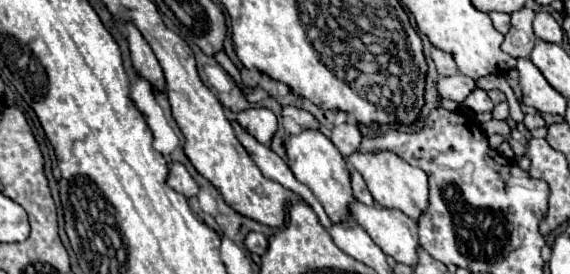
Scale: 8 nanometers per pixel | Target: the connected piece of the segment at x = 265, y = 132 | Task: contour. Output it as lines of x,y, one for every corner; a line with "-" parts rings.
246,109
236,115
236,121
264,145
270,145
278,131
276,115
268,109

